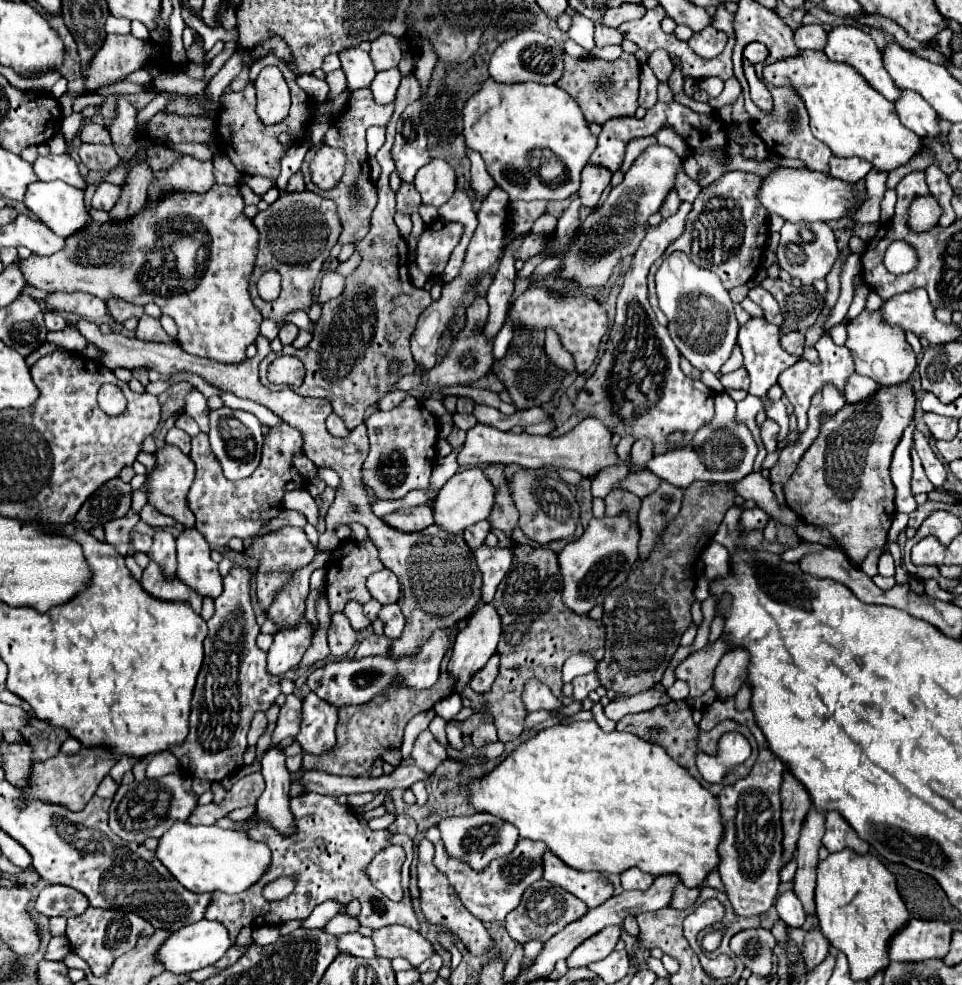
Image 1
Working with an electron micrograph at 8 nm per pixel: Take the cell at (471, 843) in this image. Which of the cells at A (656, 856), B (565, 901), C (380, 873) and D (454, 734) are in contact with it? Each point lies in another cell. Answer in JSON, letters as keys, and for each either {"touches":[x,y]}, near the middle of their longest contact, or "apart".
{"A":{"touches":[503,819]},"B":"apart","C":"apart","D":"apart"}

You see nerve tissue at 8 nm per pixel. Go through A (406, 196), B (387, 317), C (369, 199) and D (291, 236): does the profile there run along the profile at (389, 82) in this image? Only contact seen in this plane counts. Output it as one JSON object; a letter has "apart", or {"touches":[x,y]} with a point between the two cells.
{"A":"apart","B":{"touches":[397,89]},"C":{"touches":[375,100]},"D":"apart"}

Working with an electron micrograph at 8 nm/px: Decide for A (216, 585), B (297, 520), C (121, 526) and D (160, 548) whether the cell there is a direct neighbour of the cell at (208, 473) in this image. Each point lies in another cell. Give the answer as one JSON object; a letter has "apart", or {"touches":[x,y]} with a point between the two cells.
{"A":{"touches":[203,537]},"B":{"touches":[268,521]},"C":"apart","D":"apart"}

